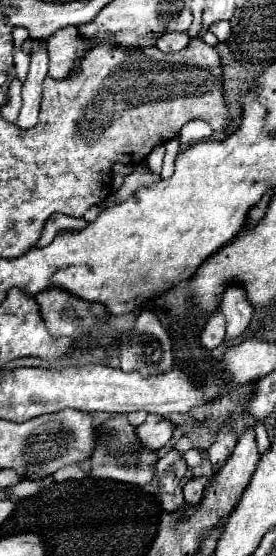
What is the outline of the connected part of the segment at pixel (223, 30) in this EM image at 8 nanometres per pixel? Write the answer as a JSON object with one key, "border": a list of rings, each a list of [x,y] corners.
{"border":[[[218,21],[210,25],[210,31],[218,37],[218,41],[226,41],[230,35],[230,23],[228,21]]]}

